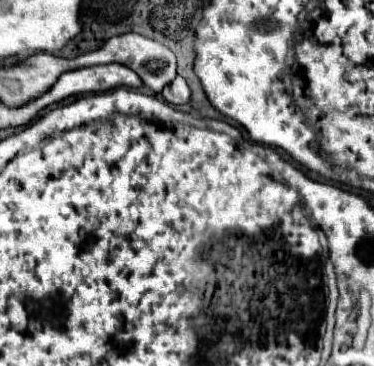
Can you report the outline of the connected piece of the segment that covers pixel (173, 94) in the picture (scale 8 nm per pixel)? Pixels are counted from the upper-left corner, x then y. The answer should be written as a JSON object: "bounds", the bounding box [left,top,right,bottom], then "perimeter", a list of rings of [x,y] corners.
{"bounds":[162,76,190,104],"perimeter":[[[176,76],[174,82],[170,82],[170,84],[162,90],[162,96],[164,96],[164,100],[170,102],[170,104],[188,104],[188,100],[190,100],[190,88],[188,88],[188,84],[186,84],[184,78]]]}

